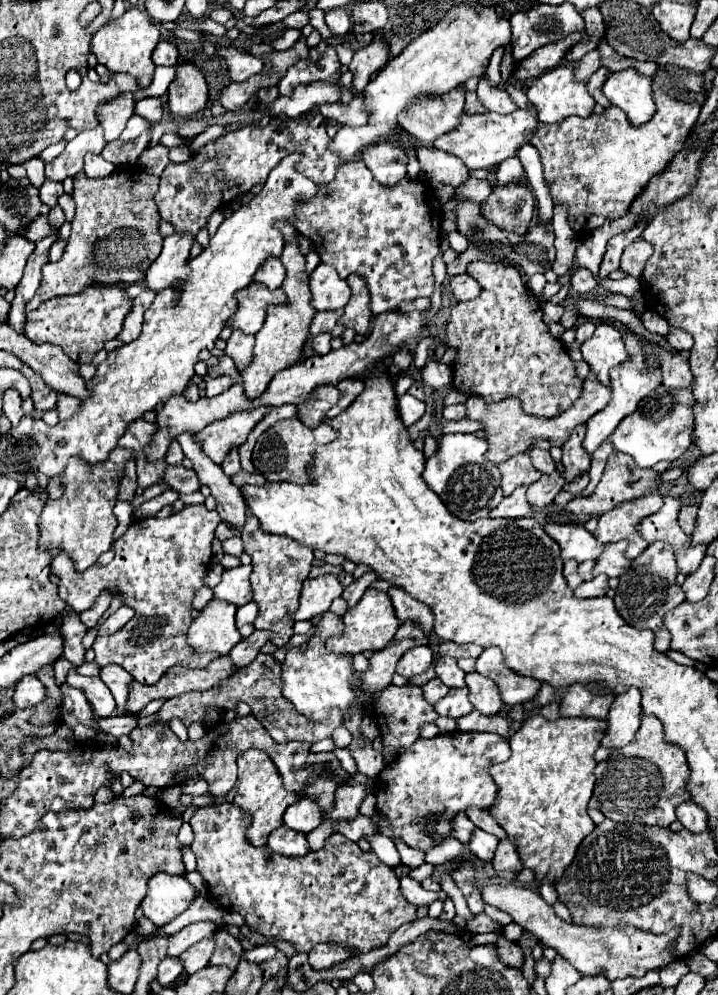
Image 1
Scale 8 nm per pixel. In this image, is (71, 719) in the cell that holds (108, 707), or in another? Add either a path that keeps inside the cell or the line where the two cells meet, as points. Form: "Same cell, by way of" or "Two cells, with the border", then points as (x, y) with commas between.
Two cells, with the border (66, 682), (69, 682), (70, 686), (82, 690), (96, 718)

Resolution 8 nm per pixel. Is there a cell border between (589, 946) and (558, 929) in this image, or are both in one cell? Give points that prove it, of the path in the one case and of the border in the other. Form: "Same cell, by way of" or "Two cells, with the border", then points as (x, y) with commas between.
Same cell, by way of (571, 941)

